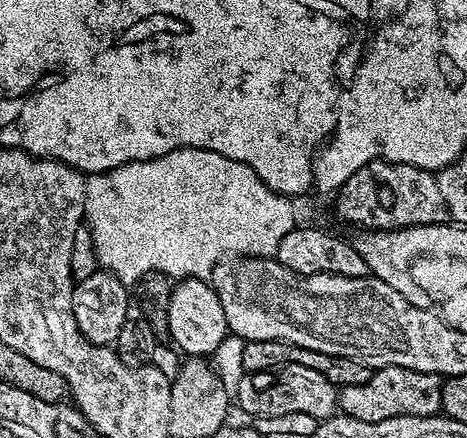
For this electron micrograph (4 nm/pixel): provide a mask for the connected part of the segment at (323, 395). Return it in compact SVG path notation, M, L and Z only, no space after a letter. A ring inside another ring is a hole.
M291 362L277 370L256 372L241 378L236 389L238 406L251 419L264 416L289 416L292 412L306 412L308 416L325 420L335 417L338 410L339 387L333 386L316 368Z

